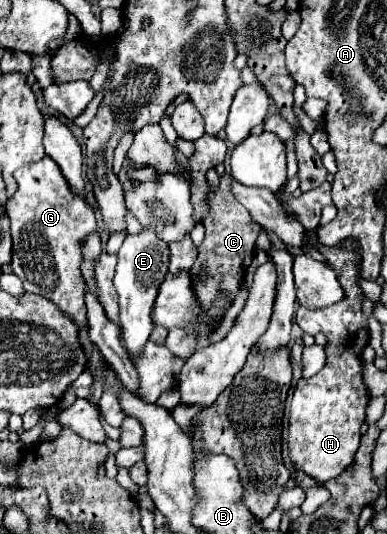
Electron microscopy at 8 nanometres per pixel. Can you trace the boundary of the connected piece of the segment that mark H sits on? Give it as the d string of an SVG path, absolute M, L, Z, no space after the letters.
M344 241L334 249L320 245L322 255L328 259L328 265L338 273L338 279L346 291L346 299L334 303L326 309L302 309L296 311L296 323L308 335L324 333L328 337L326 367L310 379L300 379L290 405L290 459L306 475L314 477L318 483L326 483L338 477L356 455L360 445L360 427L366 419L364 409L370 401L370 395L362 381L362 349L368 343L368 323L362 315L362 291L356 283L356 253L358 245L354 241Z

